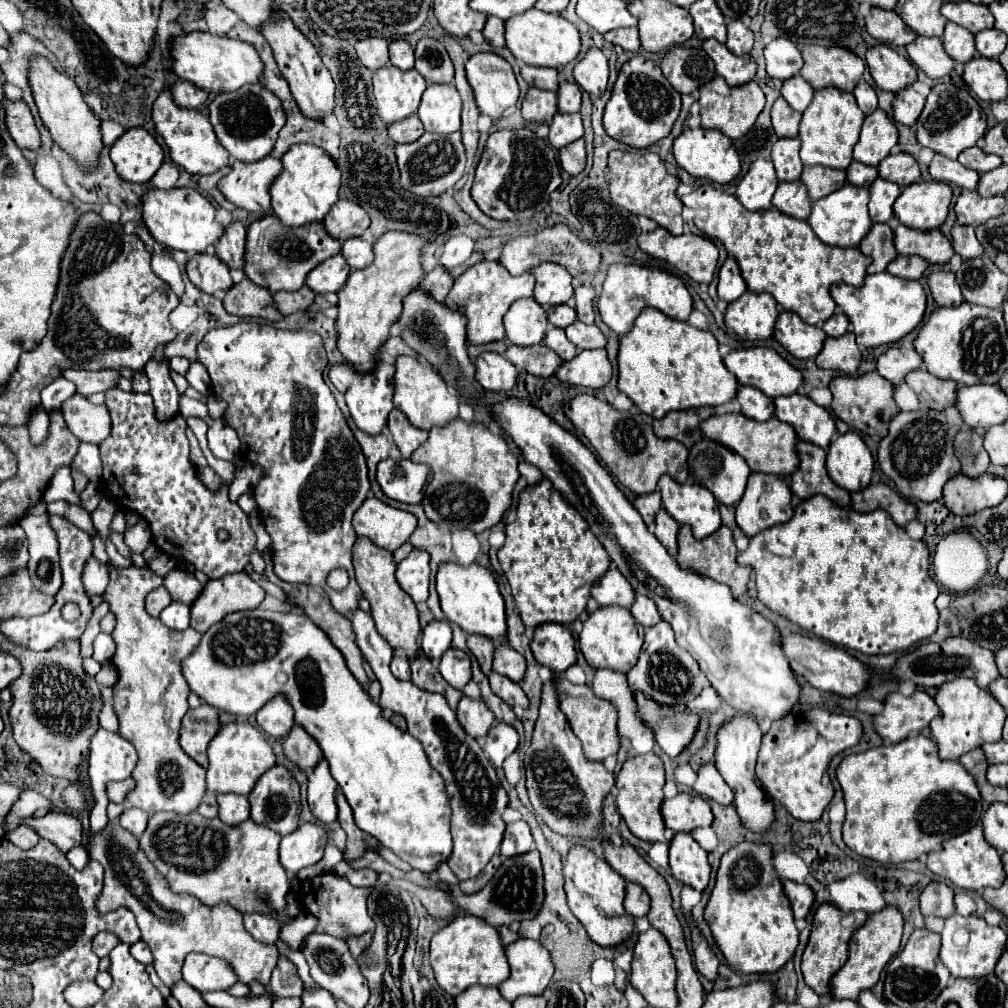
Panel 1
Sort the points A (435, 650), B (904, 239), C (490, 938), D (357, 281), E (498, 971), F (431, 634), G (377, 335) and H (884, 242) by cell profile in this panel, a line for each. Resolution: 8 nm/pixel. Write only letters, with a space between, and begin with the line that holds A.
A F
B
C E
D G
H

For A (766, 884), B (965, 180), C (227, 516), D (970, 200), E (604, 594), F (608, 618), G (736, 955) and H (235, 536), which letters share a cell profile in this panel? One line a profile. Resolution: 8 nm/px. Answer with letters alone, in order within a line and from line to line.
A G
B
C H
D
E
F

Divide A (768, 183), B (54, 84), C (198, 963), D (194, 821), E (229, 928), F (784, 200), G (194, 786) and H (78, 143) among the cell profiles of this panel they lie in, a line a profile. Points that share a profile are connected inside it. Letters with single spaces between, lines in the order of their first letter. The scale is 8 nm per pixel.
A
B H
C
D
E
F
G

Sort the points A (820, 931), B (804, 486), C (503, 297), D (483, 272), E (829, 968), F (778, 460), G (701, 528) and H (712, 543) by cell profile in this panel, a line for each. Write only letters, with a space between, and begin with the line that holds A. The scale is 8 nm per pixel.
A E
B
C D
F
G
H

